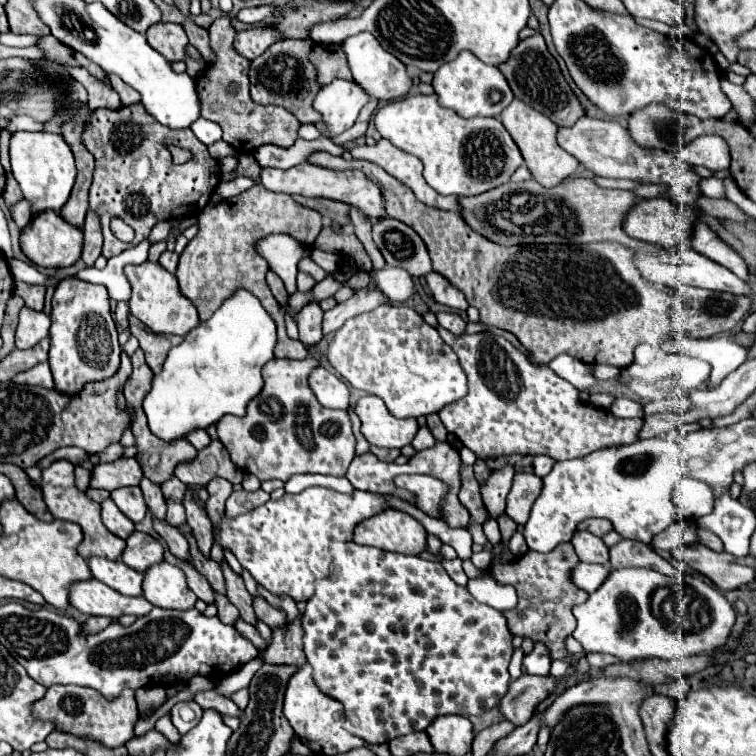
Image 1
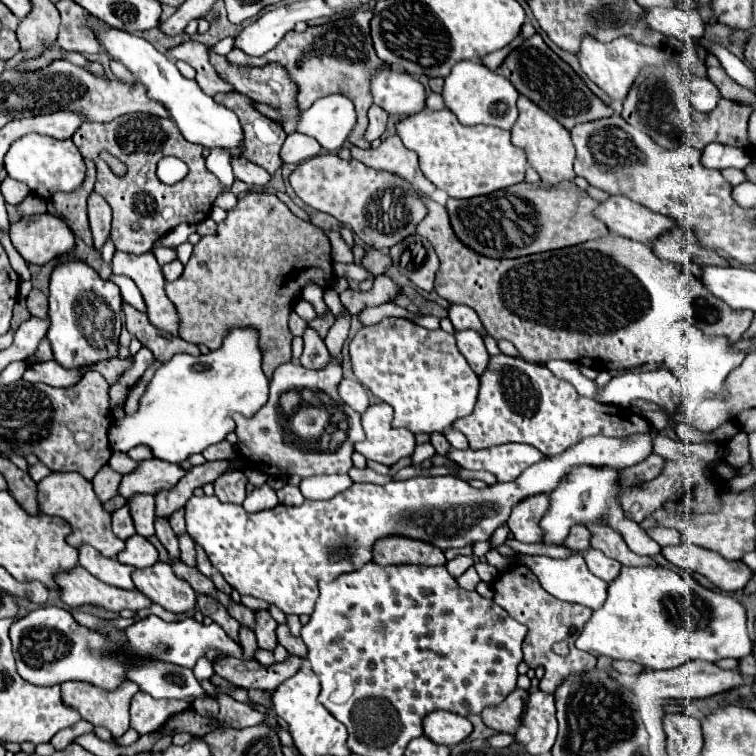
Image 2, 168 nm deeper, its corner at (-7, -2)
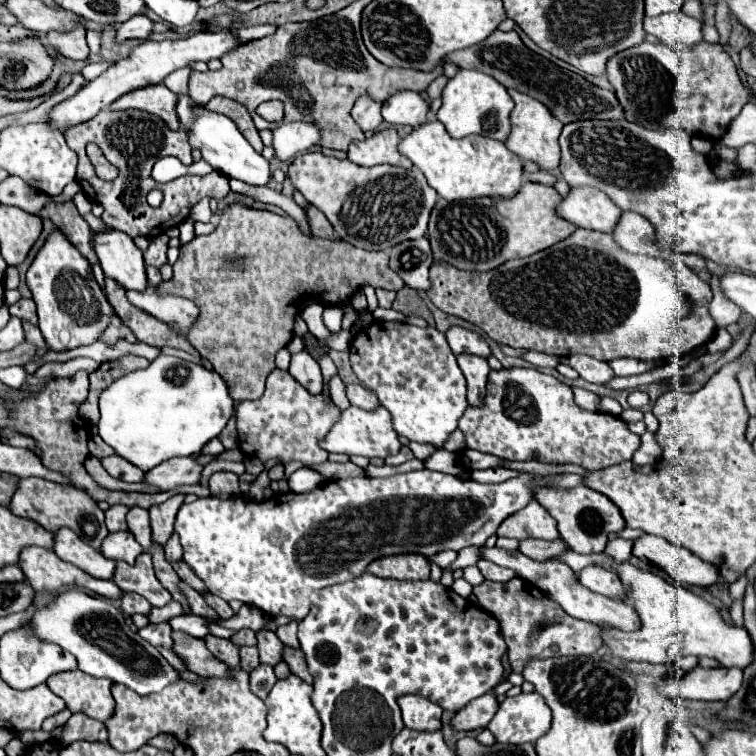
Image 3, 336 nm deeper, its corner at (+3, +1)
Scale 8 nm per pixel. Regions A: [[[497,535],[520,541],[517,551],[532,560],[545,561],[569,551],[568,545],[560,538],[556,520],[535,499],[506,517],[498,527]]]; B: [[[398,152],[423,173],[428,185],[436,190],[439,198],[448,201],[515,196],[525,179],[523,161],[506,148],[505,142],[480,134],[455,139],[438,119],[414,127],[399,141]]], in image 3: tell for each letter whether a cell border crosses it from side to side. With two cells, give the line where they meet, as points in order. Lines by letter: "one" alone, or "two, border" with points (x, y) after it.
A: two, border (559, 538), (548, 540), (529, 537), (520, 541)
B: one

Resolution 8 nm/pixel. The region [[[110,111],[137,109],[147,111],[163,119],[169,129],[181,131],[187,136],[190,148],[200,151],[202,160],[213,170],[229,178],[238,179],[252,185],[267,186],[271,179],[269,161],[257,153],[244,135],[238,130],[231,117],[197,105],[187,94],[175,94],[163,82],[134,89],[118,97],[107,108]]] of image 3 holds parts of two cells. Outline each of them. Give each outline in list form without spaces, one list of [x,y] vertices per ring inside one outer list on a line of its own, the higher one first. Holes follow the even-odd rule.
[[[160,82],[124,93],[107,109],[114,112],[128,109],[147,111],[163,119],[169,129],[177,131],[179,120],[176,113],[176,102],[177,94]]]
[[[177,94],[176,113],[179,131],[187,136],[190,148],[200,151],[202,160],[208,163],[213,170],[252,185],[267,186],[270,184],[269,161],[253,149],[231,117],[211,111],[206,108],[206,105],[197,105],[187,94]]]

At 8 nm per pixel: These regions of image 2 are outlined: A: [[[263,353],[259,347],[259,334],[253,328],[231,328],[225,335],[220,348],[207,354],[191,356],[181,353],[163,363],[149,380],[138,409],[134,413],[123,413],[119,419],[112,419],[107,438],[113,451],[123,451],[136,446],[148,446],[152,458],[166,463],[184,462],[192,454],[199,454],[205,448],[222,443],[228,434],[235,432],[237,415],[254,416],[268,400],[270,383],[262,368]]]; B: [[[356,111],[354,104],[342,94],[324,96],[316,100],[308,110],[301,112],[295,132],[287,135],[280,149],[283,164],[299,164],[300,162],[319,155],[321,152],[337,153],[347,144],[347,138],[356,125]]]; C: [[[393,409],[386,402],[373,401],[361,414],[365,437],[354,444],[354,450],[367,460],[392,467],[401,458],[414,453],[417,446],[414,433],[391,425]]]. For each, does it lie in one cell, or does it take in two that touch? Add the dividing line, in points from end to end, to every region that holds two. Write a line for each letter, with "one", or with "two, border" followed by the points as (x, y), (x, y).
A: one
B: two, border (295, 132), (298, 131), (311, 136), (322, 151)
C: one

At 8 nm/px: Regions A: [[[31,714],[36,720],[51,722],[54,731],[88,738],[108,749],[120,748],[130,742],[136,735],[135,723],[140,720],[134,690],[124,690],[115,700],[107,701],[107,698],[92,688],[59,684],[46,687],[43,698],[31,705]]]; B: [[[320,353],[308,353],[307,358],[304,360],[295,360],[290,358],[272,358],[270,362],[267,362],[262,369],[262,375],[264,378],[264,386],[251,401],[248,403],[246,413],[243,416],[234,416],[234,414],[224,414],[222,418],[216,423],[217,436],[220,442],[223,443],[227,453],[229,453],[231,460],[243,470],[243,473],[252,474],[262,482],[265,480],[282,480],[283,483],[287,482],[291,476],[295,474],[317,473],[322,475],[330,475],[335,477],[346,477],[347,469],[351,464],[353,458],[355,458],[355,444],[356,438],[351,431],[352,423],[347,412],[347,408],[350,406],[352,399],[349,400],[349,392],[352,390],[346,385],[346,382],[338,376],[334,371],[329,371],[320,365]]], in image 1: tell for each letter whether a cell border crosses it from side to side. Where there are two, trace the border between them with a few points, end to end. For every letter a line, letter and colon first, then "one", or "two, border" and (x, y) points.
A: one
B: two, border (320, 365), (316, 365), (307, 375), (308, 388), (321, 405), (345, 410)

